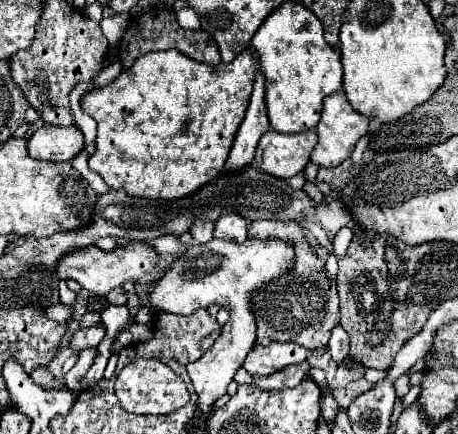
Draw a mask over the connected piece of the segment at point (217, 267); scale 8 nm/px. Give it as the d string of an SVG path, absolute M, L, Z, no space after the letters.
M248 237L244 243L226 243L220 239L212 239L204 245L188 247L182 253L182 257L176 263L172 263L168 273L156 283L156 287L148 295L152 307L176 315L188 315L210 305L218 305L230 311L228 323L222 327L218 341L208 349L206 357L200 357L198 363L194 361L188 365L188 375L198 393L198 405L204 417L210 415L210 405L226 393L228 383L232 381L234 373L242 367L246 355L256 343L256 321L252 313L254 293L268 285L268 281L274 281L288 273L294 267L294 261L296 253L292 241L282 241L274 237Z

